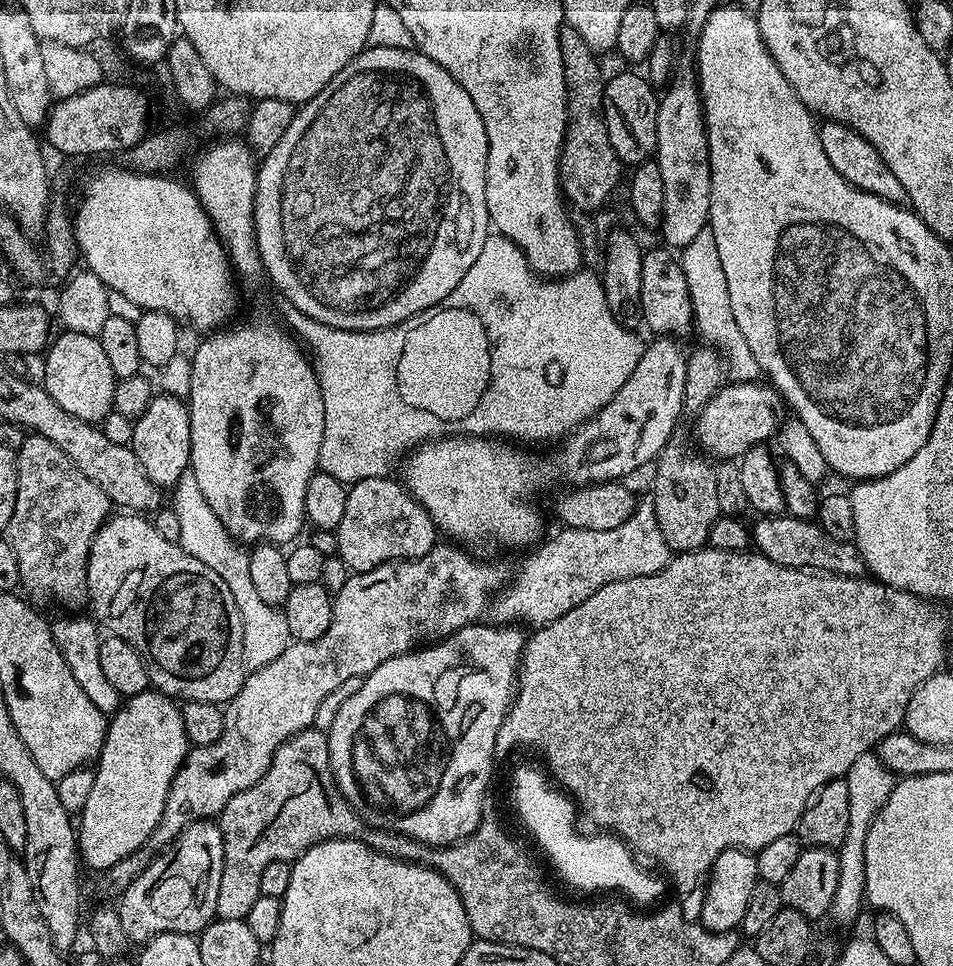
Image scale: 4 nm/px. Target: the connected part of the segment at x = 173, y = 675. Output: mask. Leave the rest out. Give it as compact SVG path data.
M112 514L105 520L98 530L98 534L92 540L90 554L88 555L87 603L90 608L92 604L91 615L104 628L105 626L108 627L107 631L111 635L130 642L130 646L134 646L134 650L138 650L138 654L142 654L142 658L146 662L148 679L155 691L162 692L165 696L179 698L184 702L197 700L198 702L224 706L227 705L229 700L235 698L238 690L242 690L246 675L244 659L242 658L242 618L238 606L234 602L234 594L230 594L230 586L226 586L226 582L222 582L222 578L218 578L218 574L214 574L214 570L210 570L210 566L206 566L198 558L186 554L186 550L181 548L179 544L166 542L166 538L162 538L162 534L158 534L158 530L153 526L151 519L140 514Z

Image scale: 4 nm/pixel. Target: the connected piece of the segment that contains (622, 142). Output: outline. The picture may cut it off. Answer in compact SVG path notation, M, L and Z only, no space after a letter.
M628 71L632 72L609 75L604 81L604 121L606 134L610 134L610 146L614 146L621 165L635 166L655 157L659 99L657 89L636 73L639 71Z

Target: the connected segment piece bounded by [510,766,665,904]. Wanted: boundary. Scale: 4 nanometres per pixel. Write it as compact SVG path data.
M530 766L518 767L510 778L510 794L521 822L559 876L580 890L618 890L642 904L658 899L664 892L665 881L659 875L656 877L632 864L631 849L617 837L610 834L596 834L600 836L590 838L582 836L574 824L578 812L572 798L561 789L552 787L547 775L541 772Z

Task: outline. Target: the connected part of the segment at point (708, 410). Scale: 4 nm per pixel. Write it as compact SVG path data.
M764 382L725 383L695 413L696 440L699 451L716 462L732 462L744 456L752 448L759 448L777 435L781 427L779 392Z

